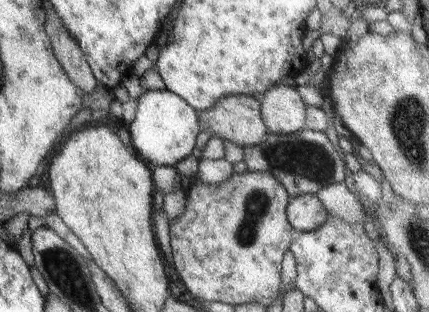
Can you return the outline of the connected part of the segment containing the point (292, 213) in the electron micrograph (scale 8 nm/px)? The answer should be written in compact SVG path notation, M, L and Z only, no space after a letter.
M315 195L291 197L287 206L287 217L296 230L314 231L328 220L328 209Z

